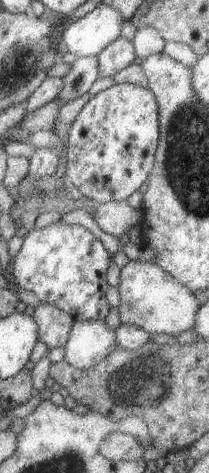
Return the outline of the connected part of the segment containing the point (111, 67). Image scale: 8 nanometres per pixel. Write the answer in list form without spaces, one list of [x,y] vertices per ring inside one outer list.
[[[121,37],[99,55],[101,77],[116,77],[120,71],[134,64],[138,57],[135,40]]]

